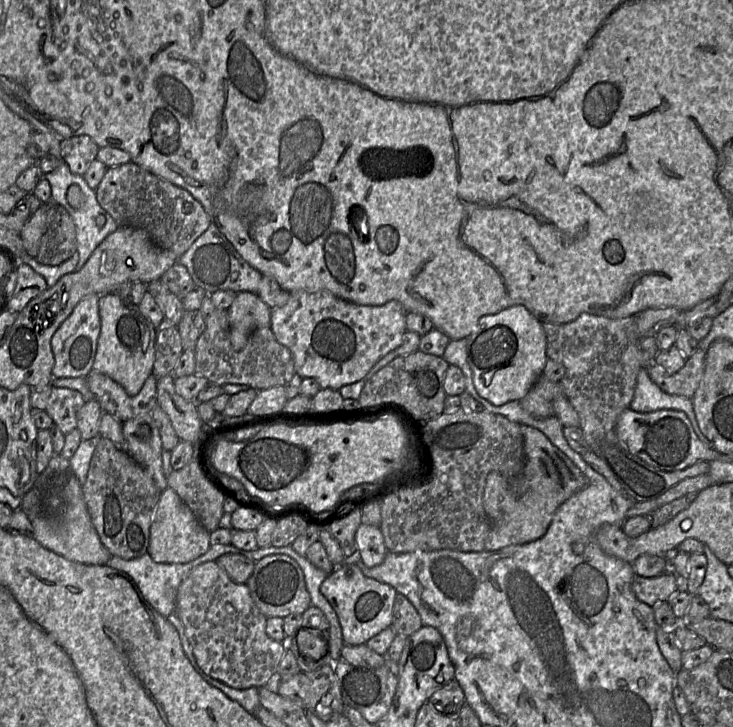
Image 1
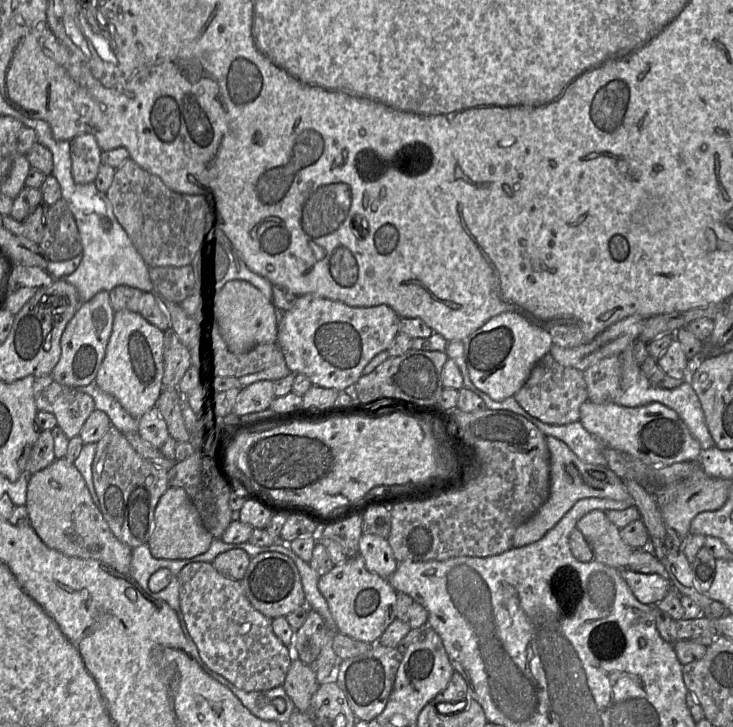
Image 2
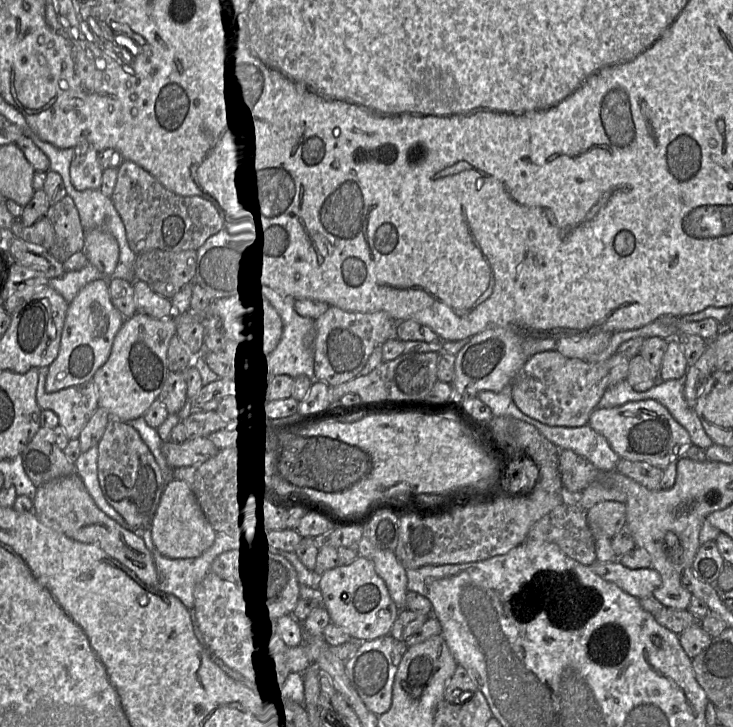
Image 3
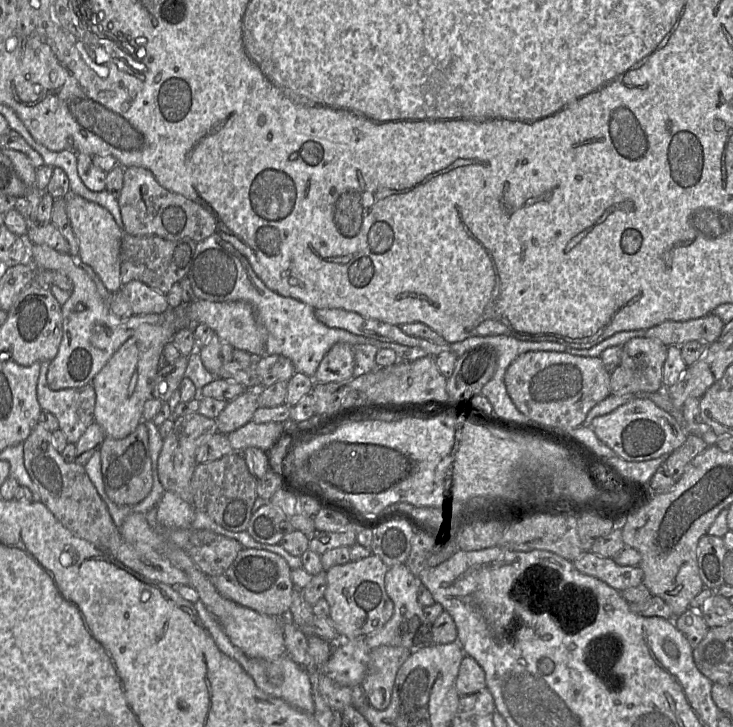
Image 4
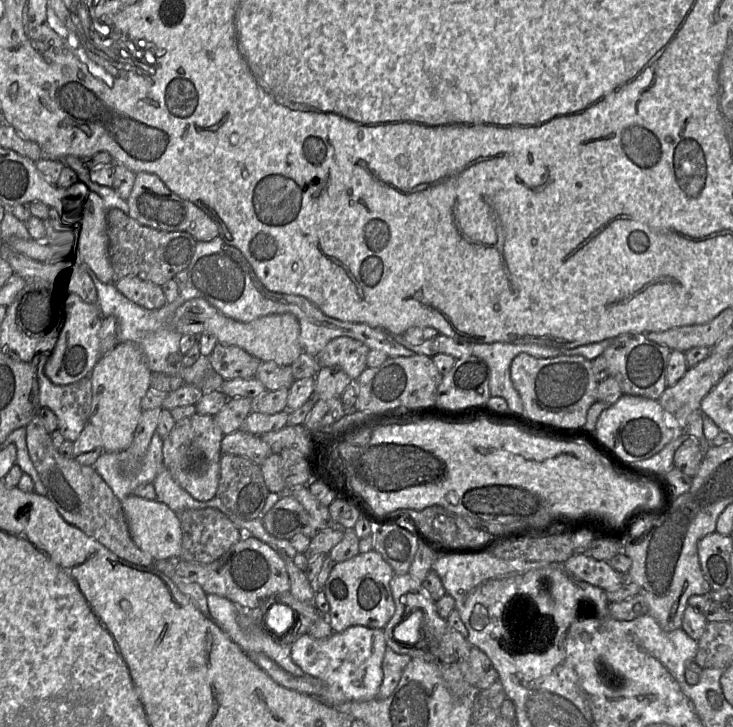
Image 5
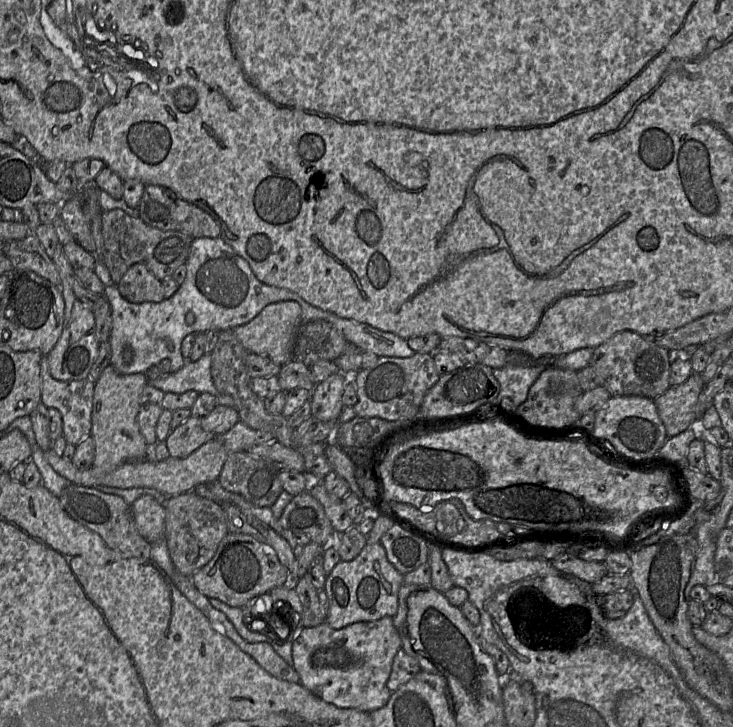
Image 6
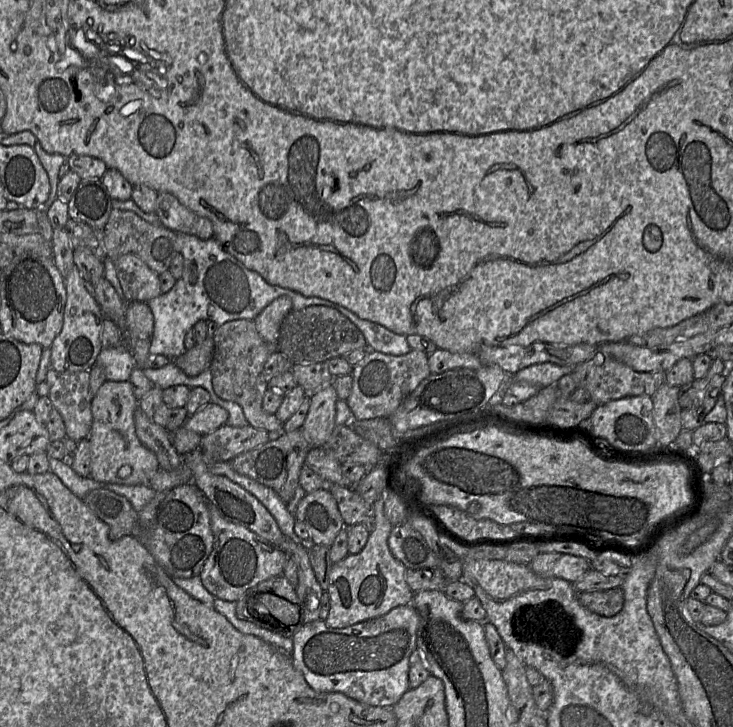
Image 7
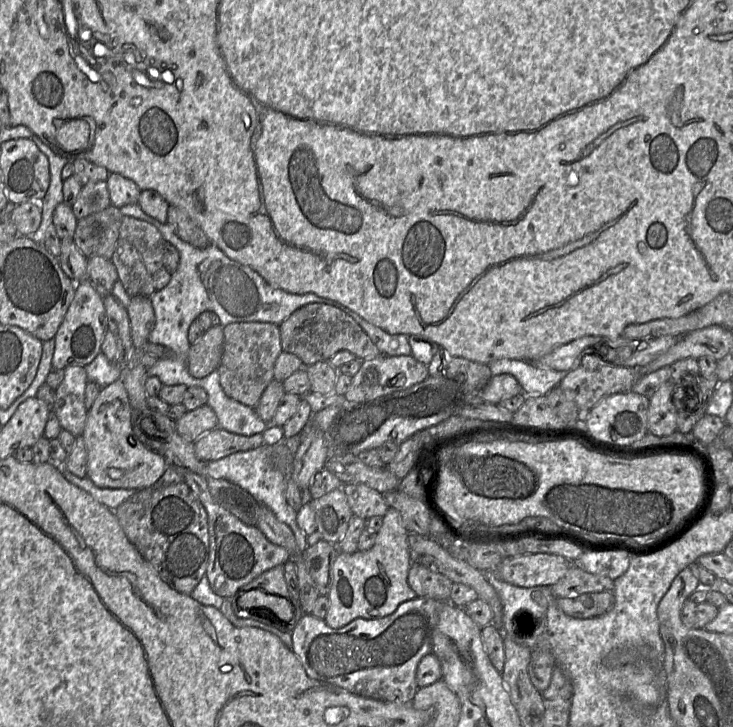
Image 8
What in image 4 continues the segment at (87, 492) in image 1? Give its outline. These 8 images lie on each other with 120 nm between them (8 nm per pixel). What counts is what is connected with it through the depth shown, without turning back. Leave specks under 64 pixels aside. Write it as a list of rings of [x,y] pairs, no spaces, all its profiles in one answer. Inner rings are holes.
[[[145,421],[122,439],[105,436],[99,450],[105,493],[118,506],[135,505],[144,500],[152,489],[153,474]]]

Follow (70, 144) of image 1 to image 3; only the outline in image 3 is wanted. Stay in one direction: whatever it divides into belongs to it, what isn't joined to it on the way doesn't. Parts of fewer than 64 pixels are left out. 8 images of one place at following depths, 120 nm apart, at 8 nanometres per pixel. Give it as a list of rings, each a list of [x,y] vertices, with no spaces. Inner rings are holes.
[[[82,141],[74,147],[69,172],[70,181],[75,189],[79,191],[100,189],[104,169],[99,154],[88,141]]]

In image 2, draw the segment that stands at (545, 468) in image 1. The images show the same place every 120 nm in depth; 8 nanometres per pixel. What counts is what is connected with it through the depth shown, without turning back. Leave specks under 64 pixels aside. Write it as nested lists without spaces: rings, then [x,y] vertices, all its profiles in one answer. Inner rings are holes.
[[[546,436],[546,443],[550,453],[549,497],[530,519],[516,529],[512,539],[512,547],[514,548],[540,540],[580,499],[596,497],[619,501],[632,500],[624,480],[609,467],[582,461],[564,442],[555,437]]]

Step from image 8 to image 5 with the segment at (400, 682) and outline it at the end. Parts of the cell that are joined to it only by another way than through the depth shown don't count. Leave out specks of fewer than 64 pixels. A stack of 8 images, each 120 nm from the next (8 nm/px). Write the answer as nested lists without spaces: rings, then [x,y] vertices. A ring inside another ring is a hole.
[[[354,625],[343,632],[333,633],[328,638],[316,639],[309,634],[298,637],[291,645],[291,657],[305,674],[323,681],[324,694],[320,699],[331,706],[339,706],[350,701],[369,701],[377,698],[383,680],[382,661],[386,649],[383,629]]]

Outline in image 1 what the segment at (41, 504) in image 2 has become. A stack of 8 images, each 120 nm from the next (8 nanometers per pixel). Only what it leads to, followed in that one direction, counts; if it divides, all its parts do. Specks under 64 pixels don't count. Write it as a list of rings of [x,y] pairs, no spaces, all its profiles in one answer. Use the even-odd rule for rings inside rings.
[[[74,473],[71,474],[63,490],[63,504],[56,514],[37,514],[30,520],[30,523],[32,525],[32,537],[44,548],[66,560],[85,565],[107,565],[112,557],[109,550],[101,543],[91,522],[82,492],[82,485]]]

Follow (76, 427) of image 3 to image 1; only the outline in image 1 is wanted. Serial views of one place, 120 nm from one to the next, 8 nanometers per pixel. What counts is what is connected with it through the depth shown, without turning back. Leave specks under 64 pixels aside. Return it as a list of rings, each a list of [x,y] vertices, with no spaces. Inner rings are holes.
[[[52,384],[44,389],[32,389],[30,395],[32,409],[45,411],[64,435],[77,427],[77,412],[85,402],[80,392]]]

